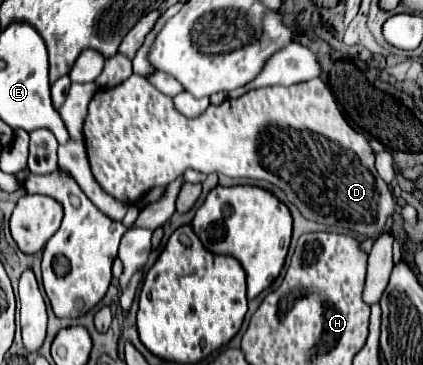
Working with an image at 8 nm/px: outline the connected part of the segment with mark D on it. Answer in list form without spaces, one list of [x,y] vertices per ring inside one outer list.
[[[132,75],[124,83],[98,89],[84,119],[84,143],[92,175],[98,185],[122,203],[138,203],[152,187],[166,187],[188,167],[202,173],[222,173],[228,177],[264,179],[278,185],[300,213],[316,223],[344,227],[362,237],[378,239],[394,213],[394,195],[374,167],[374,151],[364,131],[352,127],[342,115],[336,97],[322,79],[312,79],[292,87],[254,89],[222,105],[210,105],[206,113],[188,119],[180,115],[172,97],[162,95],[146,77]]]

